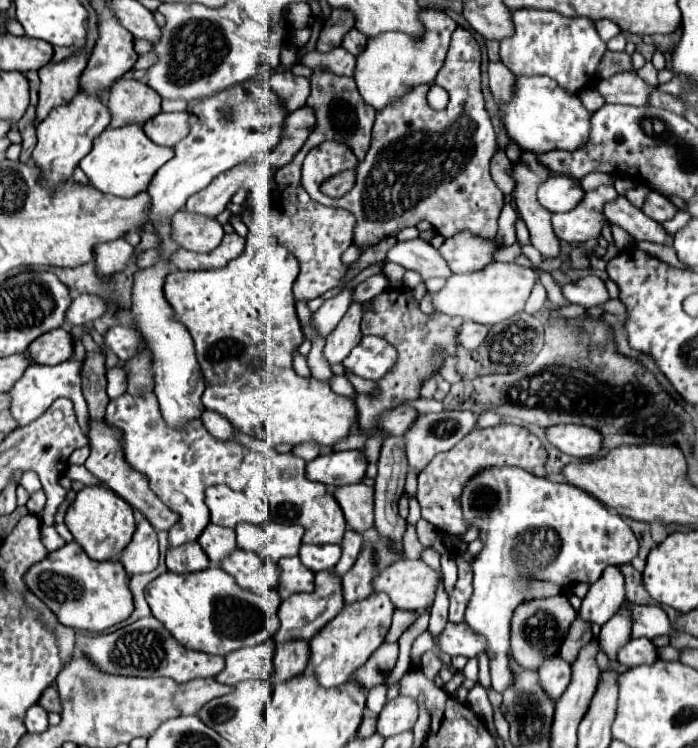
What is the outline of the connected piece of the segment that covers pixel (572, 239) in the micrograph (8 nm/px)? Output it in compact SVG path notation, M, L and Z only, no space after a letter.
M598 186L596 190L586 192L584 200L574 210L564 214L552 214L554 234L570 244L598 238L602 220L606 220L602 214L602 206L616 196L618 192L614 190L614 186Z

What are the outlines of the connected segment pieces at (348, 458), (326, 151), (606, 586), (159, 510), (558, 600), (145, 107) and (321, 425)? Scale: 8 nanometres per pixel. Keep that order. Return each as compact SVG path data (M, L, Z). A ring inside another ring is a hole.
M360 450L324 452L306 464L306 476L326 486L346 486L362 482L366 466L366 456Z
M466 28L454 30L446 62L434 82L450 94L446 110L436 112L426 104L428 84L412 88L398 104L376 112L372 144L362 162L340 142L322 142L304 160L302 186L316 202L346 208L356 216L354 242L362 250L422 220L428 220L444 238L462 230L486 240L496 234L504 194L490 176L490 160L500 144L480 90L480 46ZM344 170L356 172L354 188L342 198L322 194L320 184Z
M610 566L606 572L602 572L600 580L590 586L588 594L582 600L578 618L586 620L588 624L604 626L620 610L624 598L622 574L618 568Z
M90 420L88 438L90 438L90 456L84 466L104 486L114 490L132 508L140 510L156 530L170 530L178 522L178 516L176 516L176 512L166 508L166 504L162 504L162 500L158 500L158 496L154 496L154 492L150 492L150 486L146 484L146 476L142 476L140 472L134 472L134 468L130 468L130 464L126 464L126 458L122 452L122 432L110 428L110 424L106 424L106 420Z
M564 594L550 596L550 598L538 598L538 600L520 604L512 616L510 656L520 668L536 670L544 658L558 654L558 648L562 646L562 640L566 638L566 632L574 620L576 620L576 610L572 608L572 604L568 602Z
M122 78L114 88L110 88L108 110L112 116L112 128L132 122L144 124L160 112L160 96L144 82Z
M254 154L249 161L246 161L246 165L251 166L253 170L247 172L250 174L250 177L242 185L243 188L246 188L248 191L247 201L243 209L249 211L249 213L241 213L241 219L249 230L248 236L246 236L246 248L244 248L242 256L230 260L230 264L224 266L224 268L220 268L220 270L204 270L204 272L180 272L180 270L176 270L176 272L170 272L170 274L166 276L166 282L164 282L164 296L166 296L168 304L170 304L172 310L174 310L174 320L180 322L180 324L184 324L184 326L188 328L192 340L194 340L196 358L200 360L200 368L202 368L202 374L204 374L204 380L206 380L204 406L206 406L208 410L226 416L226 418L230 420L230 424L232 424L236 430L240 430L242 434L248 434L248 436L252 436L252 438L258 438L258 440L266 440L266 442L272 442L272 444L284 444L284 442L288 442L288 444L292 444L292 446L302 444L302 442L318 442L318 444L322 444L322 446L332 446L332 444L336 444L336 442L340 442L342 438L348 436L350 426L352 426L352 422L356 420L356 406L354 406L352 400L334 394L326 382L318 382L316 378L300 378L300 376L294 372L294 368L292 368L294 352L296 352L298 346L304 342L302 324L300 324L300 320L298 320L298 316L296 316L296 308L294 308L296 302L294 302L294 298L292 298L292 284L294 284L294 278L298 276L298 262L294 260L294 256L290 256L290 252L286 252L286 248L282 248L282 246L274 240L274 234L272 234L272 230L270 230L270 222L278 216L280 192L278 192L278 186L274 188L272 186L273 182L276 184L276 172L273 173L273 177L271 172L273 166L266 164L266 162L258 162L256 156L260 156L260 154ZM256 358L260 360L258 370L254 368L254 360L256 360Z

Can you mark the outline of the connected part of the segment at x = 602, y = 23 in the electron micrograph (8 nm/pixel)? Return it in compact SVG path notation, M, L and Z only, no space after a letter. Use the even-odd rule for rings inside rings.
M598 20L598 22L596 22L596 30L598 30L598 34L600 34L600 38L602 38L604 42L608 42L608 40L614 38L616 34L620 34L618 24L614 24L614 22L610 22L610 20Z

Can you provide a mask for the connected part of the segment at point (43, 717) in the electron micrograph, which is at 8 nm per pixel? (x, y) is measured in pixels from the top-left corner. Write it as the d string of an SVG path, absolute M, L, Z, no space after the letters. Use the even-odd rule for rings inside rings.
M34 704L32 708L28 708L24 724L28 732L44 732L48 728L48 712L42 706Z

